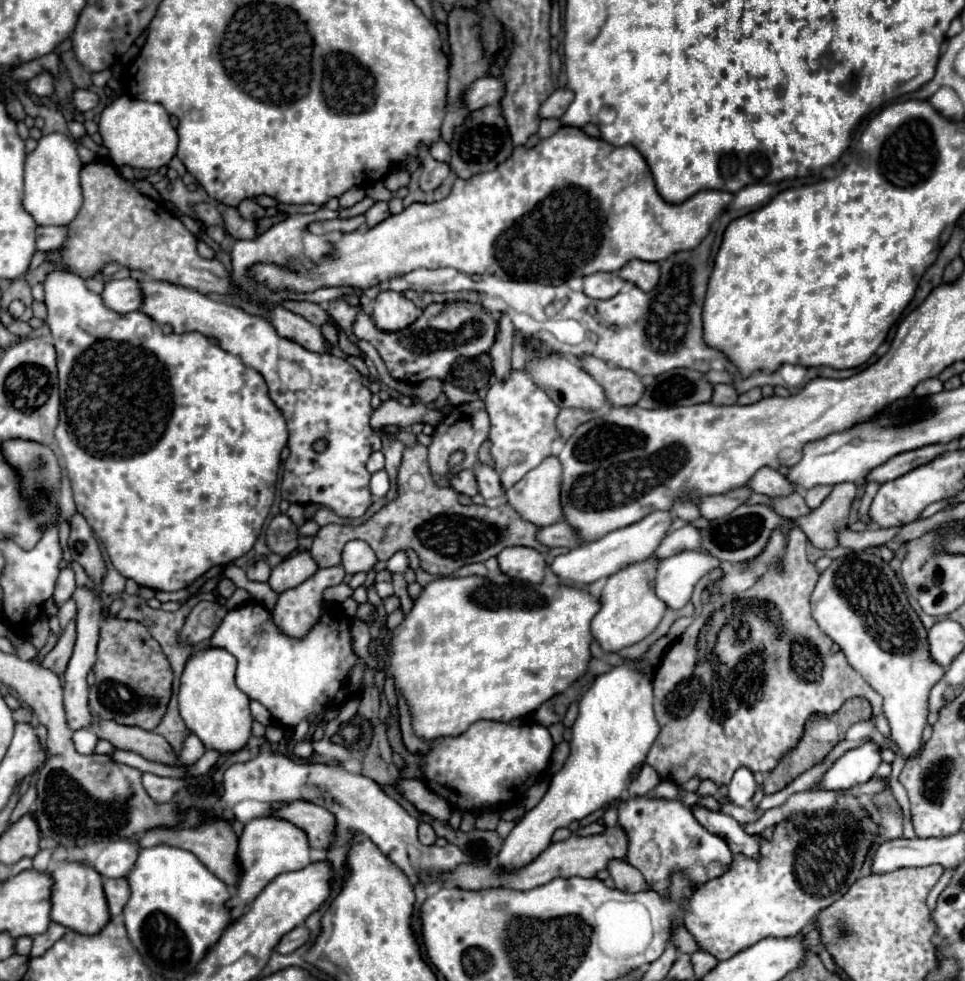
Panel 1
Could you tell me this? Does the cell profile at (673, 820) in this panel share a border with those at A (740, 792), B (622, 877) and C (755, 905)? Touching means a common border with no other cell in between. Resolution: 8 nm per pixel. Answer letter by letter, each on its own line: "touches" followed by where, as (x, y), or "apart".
A: apart
B: touches (637, 869)
C: touches (719, 875)

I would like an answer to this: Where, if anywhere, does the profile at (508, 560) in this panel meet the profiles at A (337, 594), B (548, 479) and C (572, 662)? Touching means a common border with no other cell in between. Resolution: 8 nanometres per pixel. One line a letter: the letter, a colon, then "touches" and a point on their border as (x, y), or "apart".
A: apart
B: apart
C: touches (520, 579)

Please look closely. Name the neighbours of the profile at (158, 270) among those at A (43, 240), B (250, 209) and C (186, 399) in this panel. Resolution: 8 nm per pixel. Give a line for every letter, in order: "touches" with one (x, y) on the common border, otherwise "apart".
A: touches (67, 236)
B: apart
C: touches (74, 272)

